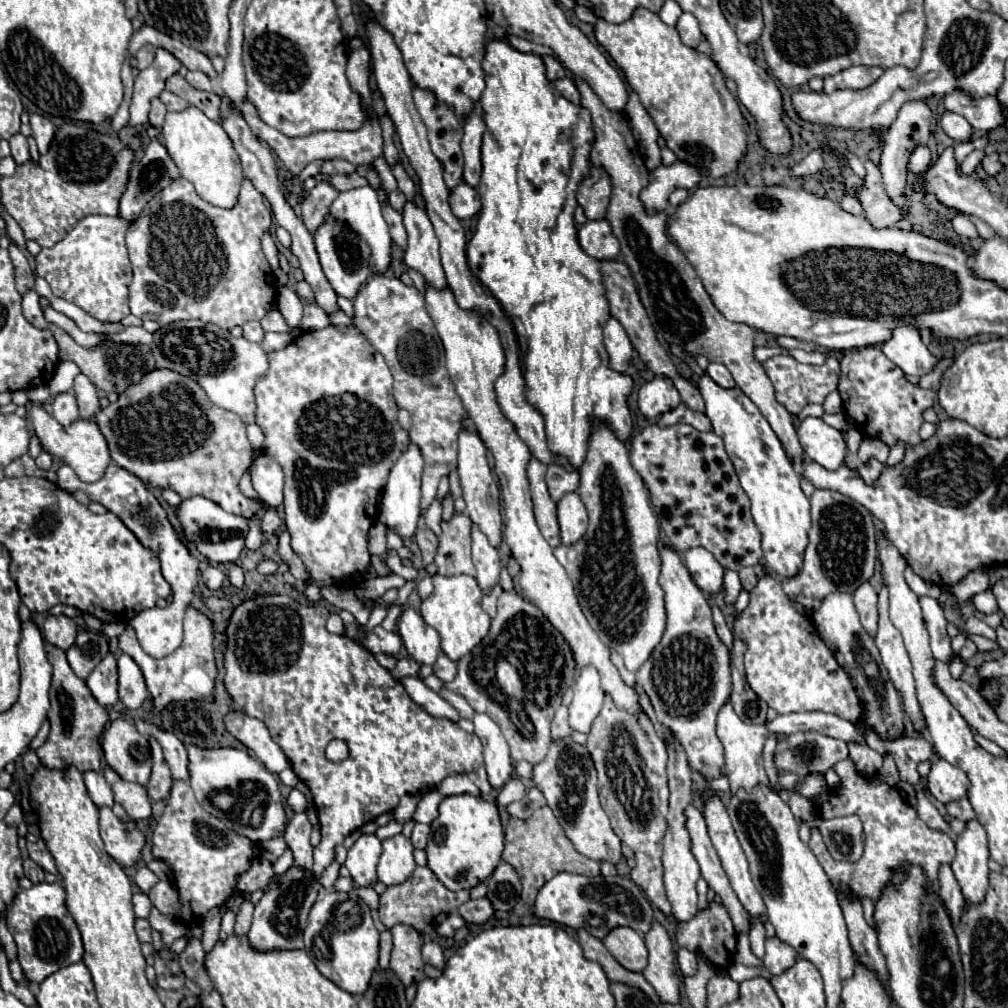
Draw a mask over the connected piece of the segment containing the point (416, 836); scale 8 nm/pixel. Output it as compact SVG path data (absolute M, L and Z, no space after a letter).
M414 824L414 832L412 832L412 838L410 838L414 848L426 848L428 832L430 832L428 824Z

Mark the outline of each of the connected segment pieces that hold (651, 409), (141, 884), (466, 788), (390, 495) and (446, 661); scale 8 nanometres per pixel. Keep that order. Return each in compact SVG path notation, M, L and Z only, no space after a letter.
M654 378L638 390L638 408L650 420L658 420L664 412L670 412L678 404L680 394L668 378Z
M140 866L138 868L138 872L136 872L136 878L134 878L134 882L138 884L138 888L142 890L142 892L148 892L156 882L158 882L158 876L150 870L150 868L146 868L146 866Z
M456 774L456 776L448 776L448 780L440 782L440 788L436 788L442 796L452 796L452 794L462 794L462 792L470 792L474 796L480 796L478 788L474 782L470 782L470 778L466 774Z
M408 444L408 448L404 450L404 454L398 458L398 462L392 466L390 476L388 476L388 484L382 492L382 500L380 500L380 512L378 512L378 520L382 524L386 524L388 528L392 528L400 538L412 538L416 528L418 528L418 518L420 518L420 476L422 476L422 468L424 468L424 458L420 448L416 448L416 444Z
M440 654L436 664L432 664L434 668L434 676L438 676L444 682L452 682L456 676L456 662L452 662L446 654Z

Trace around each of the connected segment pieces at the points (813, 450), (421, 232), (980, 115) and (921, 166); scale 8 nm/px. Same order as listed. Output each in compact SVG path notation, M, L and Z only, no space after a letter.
M806 418L800 422L798 438L806 458L818 462L826 470L836 470L844 464L846 442L842 434L822 418Z
M406 202L402 216L408 232L408 248L404 252L406 266L420 272L430 288L436 290L448 288L438 254L438 240L430 218L426 216L424 210L420 210L412 202Z
M950 92L944 96L944 108L964 116L974 130L982 132L990 132L1006 122L996 96L986 96L976 100L964 92Z
M918 146L912 154L910 154L910 160L908 160L908 170L916 176L924 174L928 168L930 168L930 162L932 162L932 154L930 154L930 148L928 146Z

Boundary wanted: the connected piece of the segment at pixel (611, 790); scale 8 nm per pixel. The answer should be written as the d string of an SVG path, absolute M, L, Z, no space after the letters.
M606 698L588 734L586 750L590 752L594 768L598 770L600 802L610 818L612 830L636 854L636 868L630 874L632 880L646 892L654 906L658 906L666 916L672 916L662 882L664 834L660 834L660 828L666 828L668 814L668 754L664 742L654 732L646 714L640 714L638 720L636 716L618 710L614 702Z

